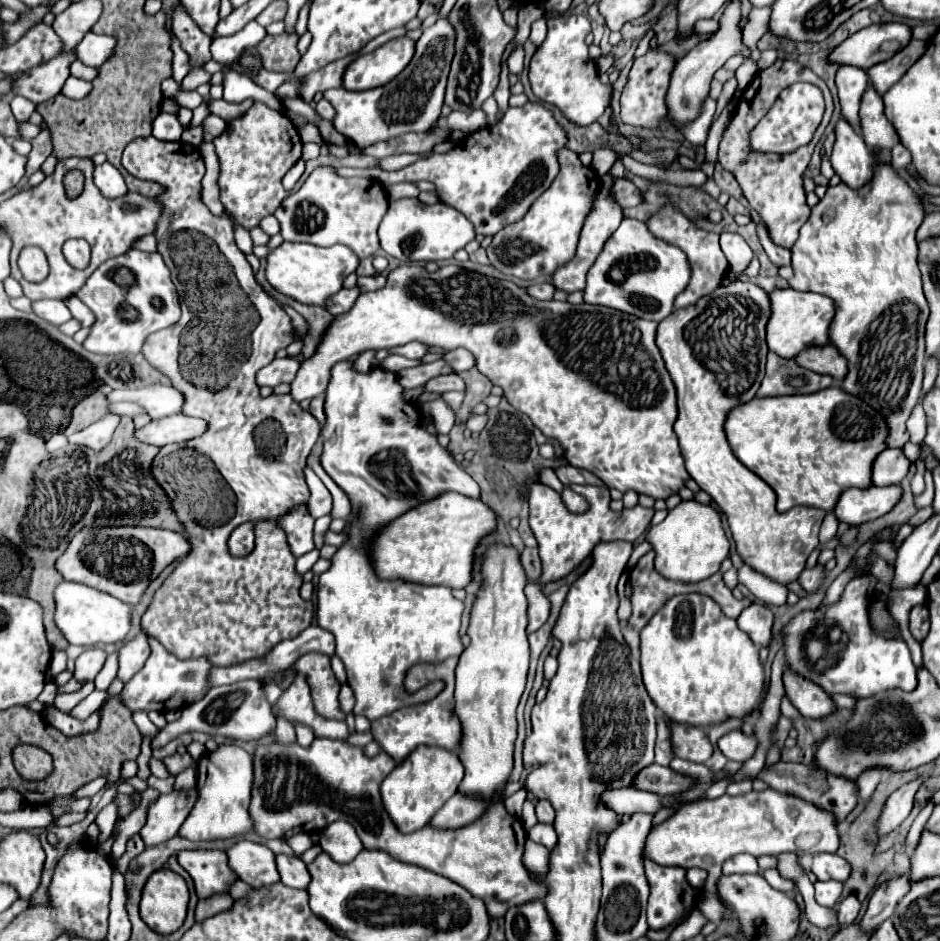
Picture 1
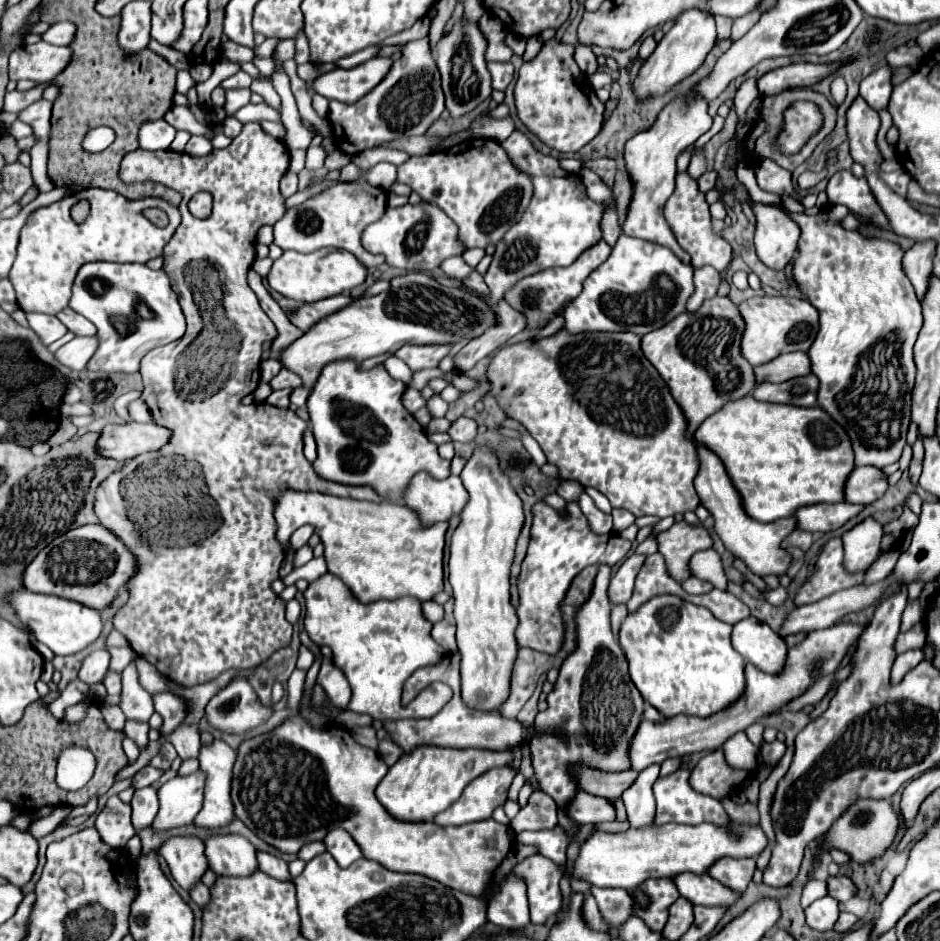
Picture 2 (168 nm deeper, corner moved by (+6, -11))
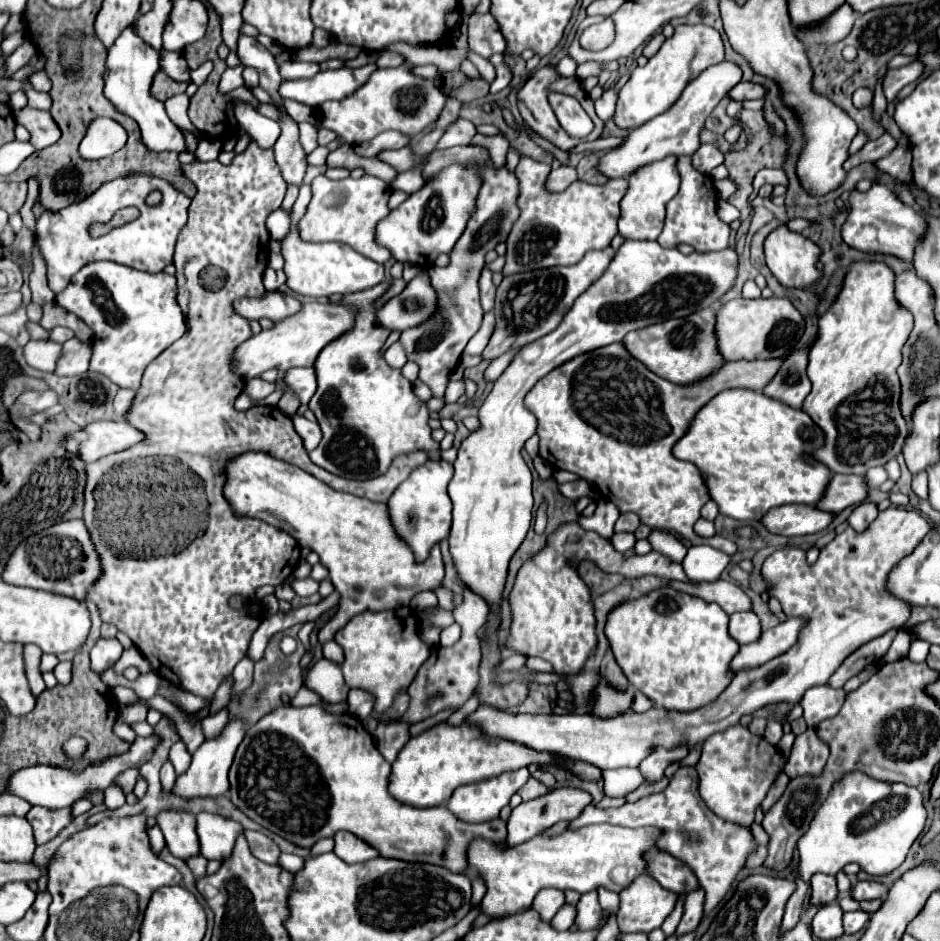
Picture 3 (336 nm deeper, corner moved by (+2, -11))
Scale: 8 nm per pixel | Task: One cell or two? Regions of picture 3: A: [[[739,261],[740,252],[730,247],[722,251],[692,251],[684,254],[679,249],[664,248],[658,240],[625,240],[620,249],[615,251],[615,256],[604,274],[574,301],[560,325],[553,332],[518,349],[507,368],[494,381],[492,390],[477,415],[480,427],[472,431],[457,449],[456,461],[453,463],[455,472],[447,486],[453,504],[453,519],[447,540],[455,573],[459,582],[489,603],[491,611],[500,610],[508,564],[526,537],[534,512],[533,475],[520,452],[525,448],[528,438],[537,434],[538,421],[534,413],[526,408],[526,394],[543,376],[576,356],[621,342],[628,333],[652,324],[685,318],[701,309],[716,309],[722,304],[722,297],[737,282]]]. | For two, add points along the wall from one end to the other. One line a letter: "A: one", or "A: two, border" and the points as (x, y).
A: one

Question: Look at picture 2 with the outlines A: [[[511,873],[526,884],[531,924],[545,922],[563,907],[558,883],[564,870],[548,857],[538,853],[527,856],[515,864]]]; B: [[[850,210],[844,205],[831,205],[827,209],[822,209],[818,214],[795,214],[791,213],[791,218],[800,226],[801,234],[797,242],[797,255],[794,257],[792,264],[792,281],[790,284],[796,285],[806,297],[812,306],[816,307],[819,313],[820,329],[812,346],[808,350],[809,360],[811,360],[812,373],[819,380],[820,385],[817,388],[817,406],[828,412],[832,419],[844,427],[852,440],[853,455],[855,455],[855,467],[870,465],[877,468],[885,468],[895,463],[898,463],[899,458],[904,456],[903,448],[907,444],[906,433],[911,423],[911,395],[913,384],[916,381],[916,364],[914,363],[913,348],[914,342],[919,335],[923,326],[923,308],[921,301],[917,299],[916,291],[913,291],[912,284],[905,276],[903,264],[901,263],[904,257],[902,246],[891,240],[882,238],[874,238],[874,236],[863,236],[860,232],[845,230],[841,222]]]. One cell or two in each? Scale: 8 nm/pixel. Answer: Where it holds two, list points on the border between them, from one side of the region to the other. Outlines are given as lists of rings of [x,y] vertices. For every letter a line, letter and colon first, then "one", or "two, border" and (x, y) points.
A: one
B: one

